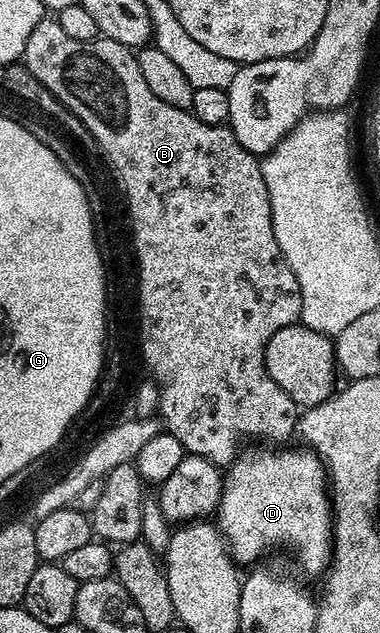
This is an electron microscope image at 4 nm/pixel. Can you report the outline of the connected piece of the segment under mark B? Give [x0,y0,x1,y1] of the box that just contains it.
[22,17,303,465]

